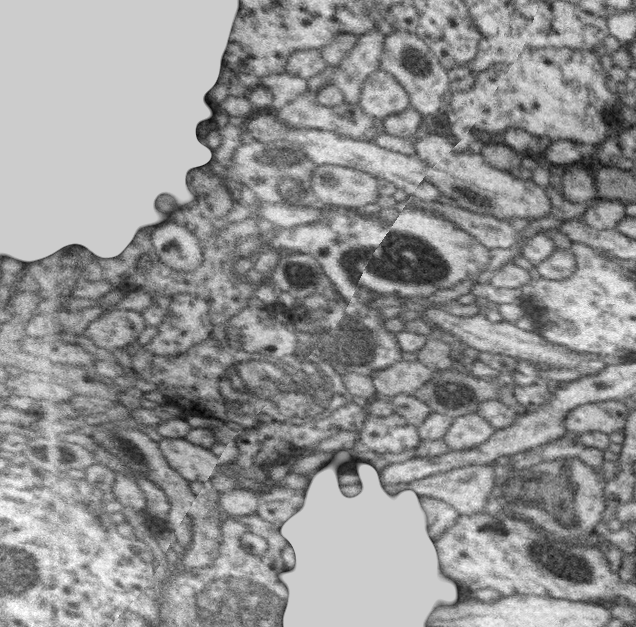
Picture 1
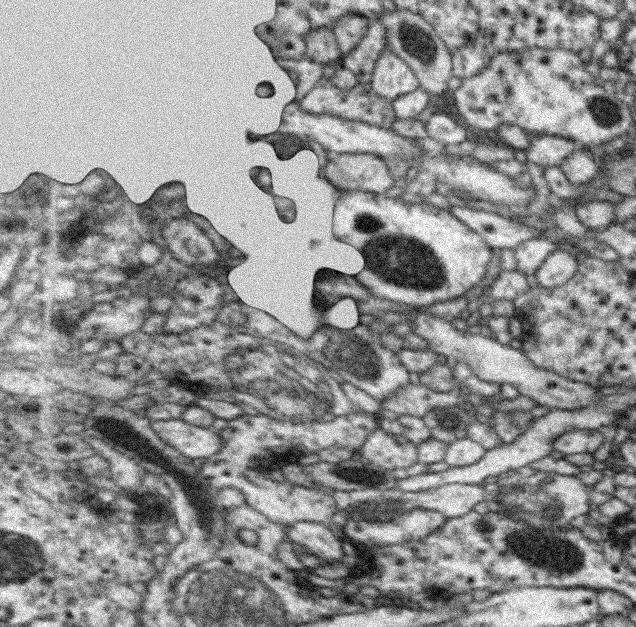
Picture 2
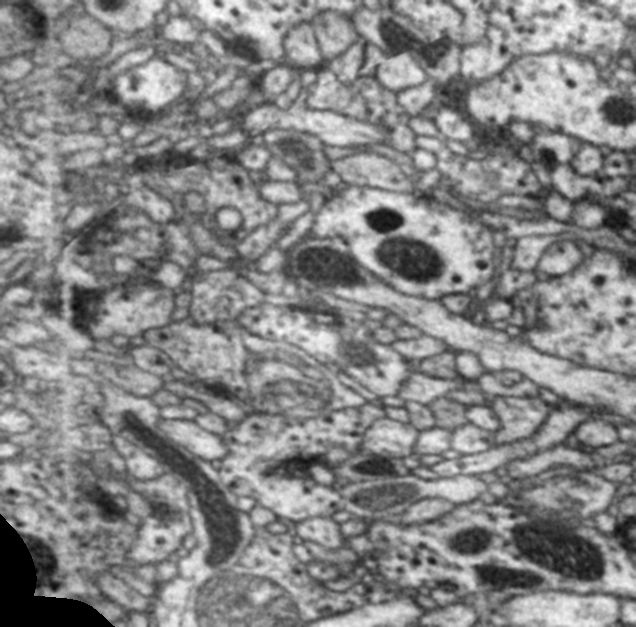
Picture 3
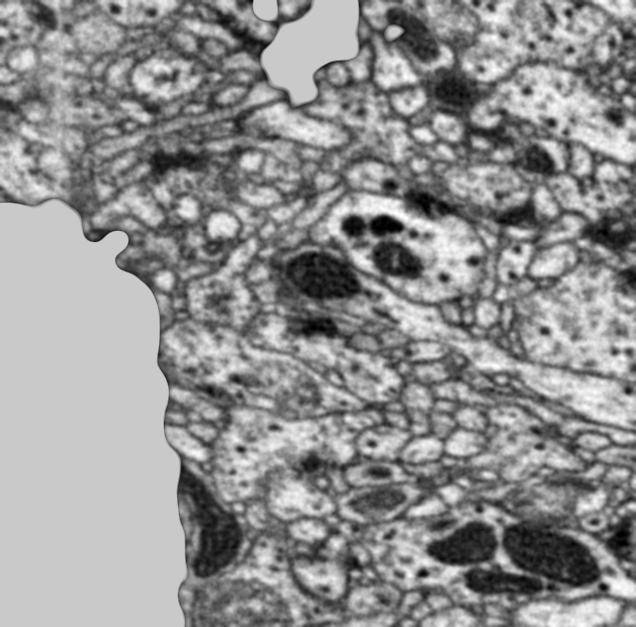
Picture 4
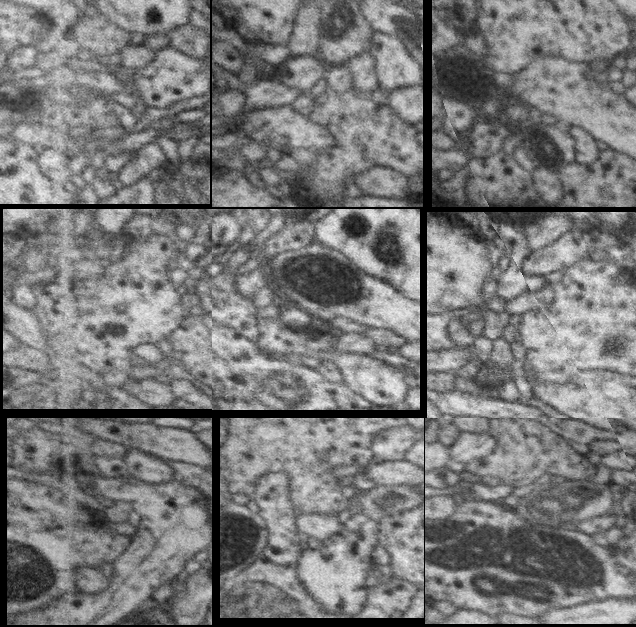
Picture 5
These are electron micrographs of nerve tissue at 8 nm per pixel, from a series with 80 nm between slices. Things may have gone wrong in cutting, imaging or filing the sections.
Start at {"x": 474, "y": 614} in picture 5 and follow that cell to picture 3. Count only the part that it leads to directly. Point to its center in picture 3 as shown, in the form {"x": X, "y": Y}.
{"x": 459, "y": 617}

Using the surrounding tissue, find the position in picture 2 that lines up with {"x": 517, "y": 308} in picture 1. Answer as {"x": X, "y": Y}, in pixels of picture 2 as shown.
{"x": 510, "y": 323}

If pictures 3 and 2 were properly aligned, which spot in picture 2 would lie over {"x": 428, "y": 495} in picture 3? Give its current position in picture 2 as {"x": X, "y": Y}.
{"x": 422, "y": 506}

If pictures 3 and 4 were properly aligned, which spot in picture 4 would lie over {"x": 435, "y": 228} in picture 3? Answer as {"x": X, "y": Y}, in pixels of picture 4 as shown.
{"x": 426, "y": 233}

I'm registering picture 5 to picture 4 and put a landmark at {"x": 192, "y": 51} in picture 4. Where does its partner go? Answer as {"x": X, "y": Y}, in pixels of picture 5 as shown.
{"x": 193, "y": 54}

